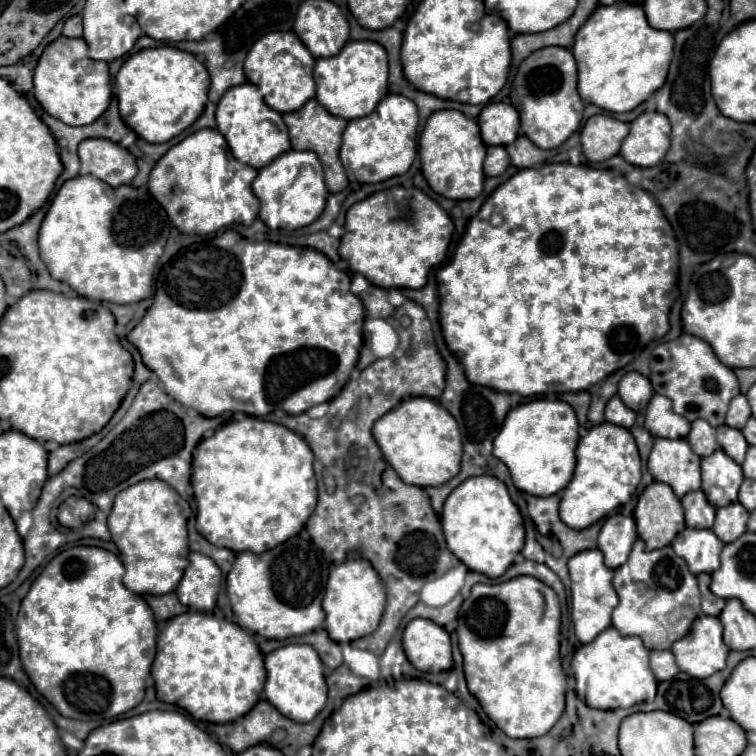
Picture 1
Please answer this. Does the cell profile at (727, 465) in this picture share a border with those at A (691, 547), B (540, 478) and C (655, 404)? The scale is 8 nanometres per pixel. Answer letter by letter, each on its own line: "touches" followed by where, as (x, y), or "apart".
A: apart
B: apart
C: apart

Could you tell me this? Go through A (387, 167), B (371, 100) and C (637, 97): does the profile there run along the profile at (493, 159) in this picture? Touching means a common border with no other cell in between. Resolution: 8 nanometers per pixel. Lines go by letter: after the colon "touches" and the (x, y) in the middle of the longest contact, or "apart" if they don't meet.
A: apart
B: apart
C: apart

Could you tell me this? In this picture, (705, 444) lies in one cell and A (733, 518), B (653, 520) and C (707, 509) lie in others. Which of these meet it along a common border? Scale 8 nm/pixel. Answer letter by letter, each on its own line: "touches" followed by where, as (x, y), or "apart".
A: apart
B: apart
C: apart

